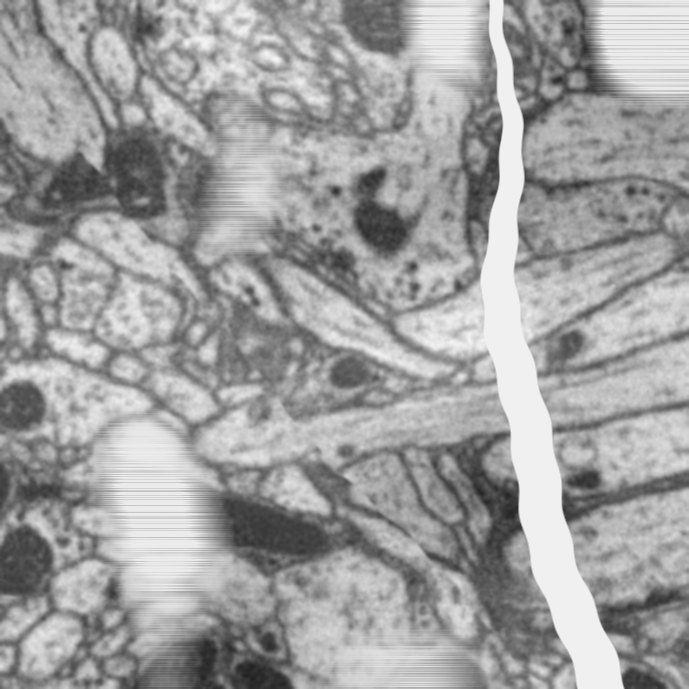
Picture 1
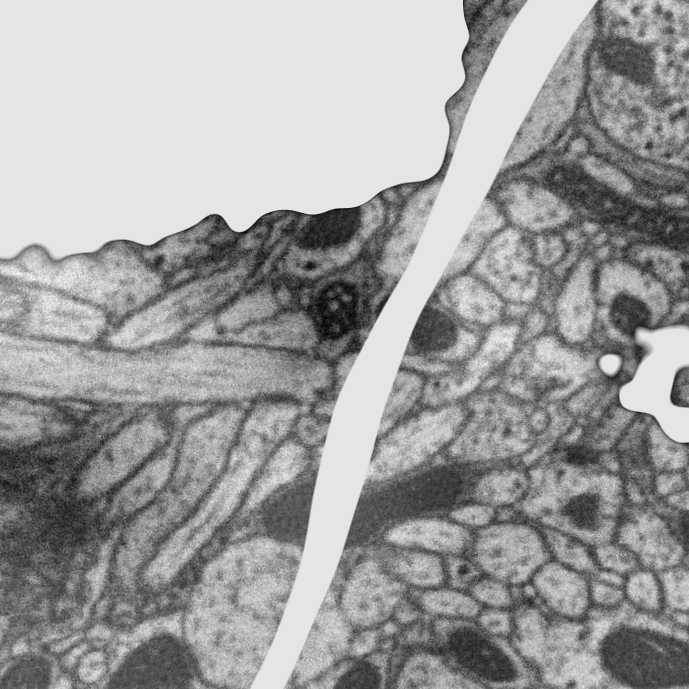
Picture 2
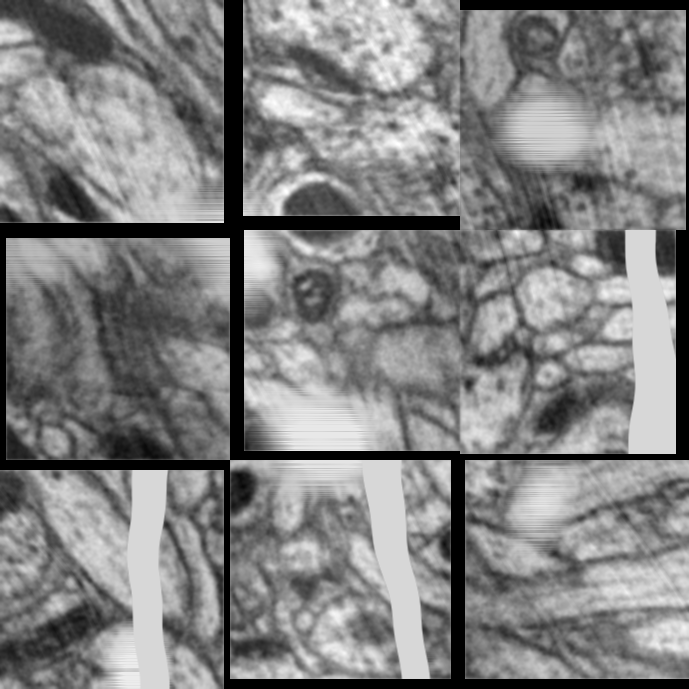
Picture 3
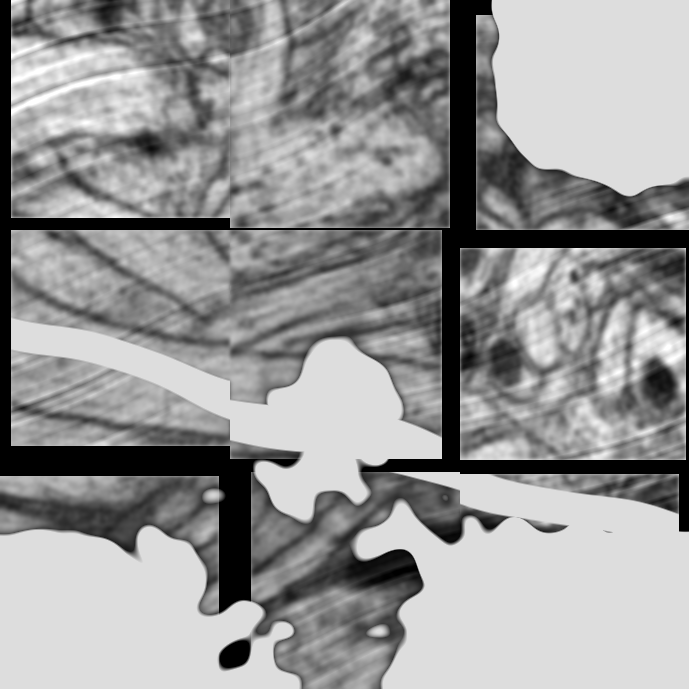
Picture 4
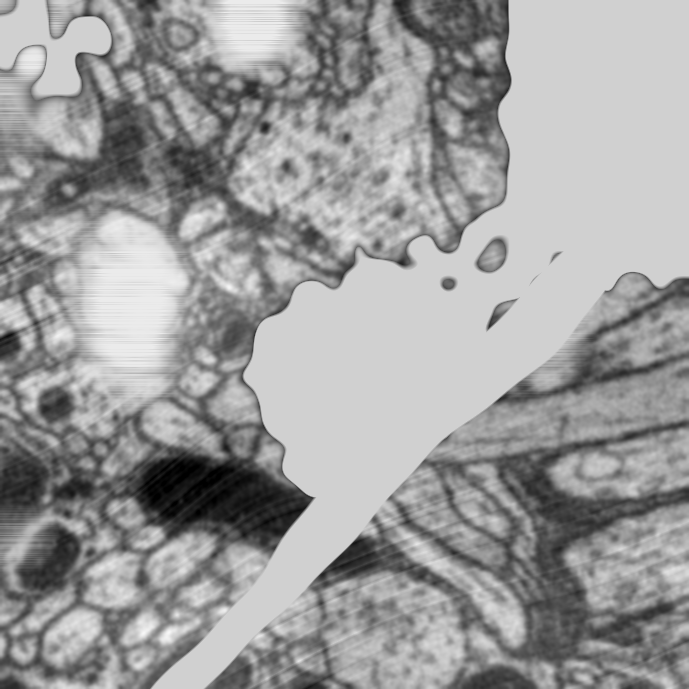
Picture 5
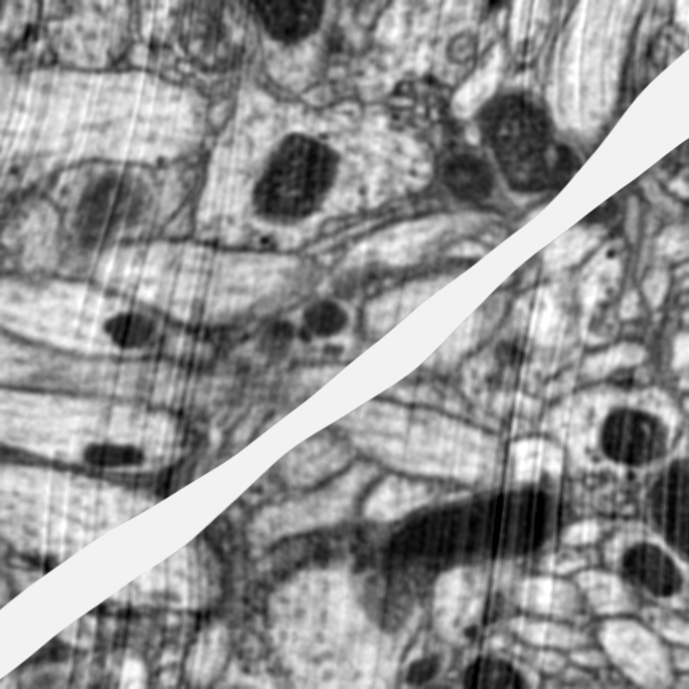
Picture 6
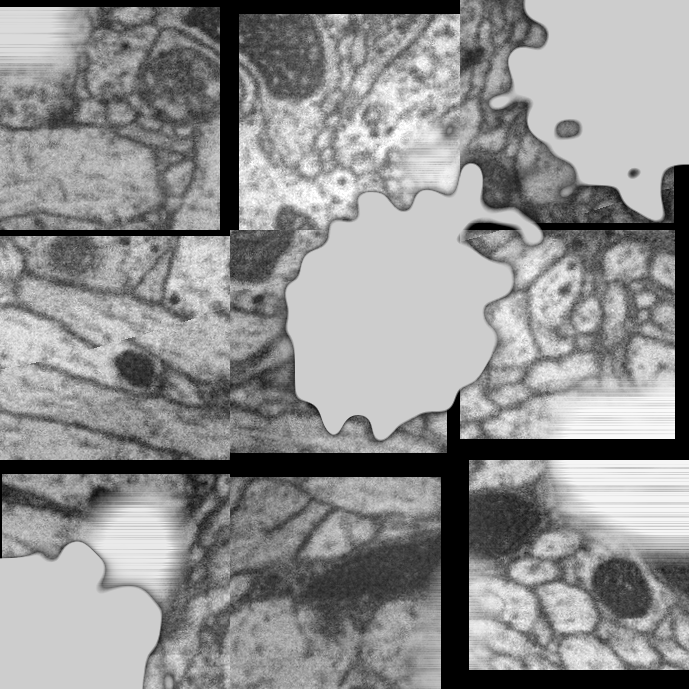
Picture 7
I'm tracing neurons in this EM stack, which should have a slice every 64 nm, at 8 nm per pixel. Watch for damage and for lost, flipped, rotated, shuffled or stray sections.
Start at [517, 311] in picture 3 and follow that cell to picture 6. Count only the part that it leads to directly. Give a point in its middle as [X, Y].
[643, 656]

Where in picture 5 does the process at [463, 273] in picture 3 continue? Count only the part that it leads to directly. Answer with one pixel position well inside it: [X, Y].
[10, 609]

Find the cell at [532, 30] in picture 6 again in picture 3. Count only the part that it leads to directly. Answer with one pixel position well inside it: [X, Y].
[189, 482]

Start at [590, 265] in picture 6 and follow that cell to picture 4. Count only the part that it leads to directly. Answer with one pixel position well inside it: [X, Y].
[564, 291]

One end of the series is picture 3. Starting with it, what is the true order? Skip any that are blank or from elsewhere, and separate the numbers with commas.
3, 2, 4, 5, 1, 7, 6

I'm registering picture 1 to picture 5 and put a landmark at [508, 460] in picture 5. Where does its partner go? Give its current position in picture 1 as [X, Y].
[467, 447]

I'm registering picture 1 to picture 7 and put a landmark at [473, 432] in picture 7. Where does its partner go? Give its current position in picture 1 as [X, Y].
[150, 411]

